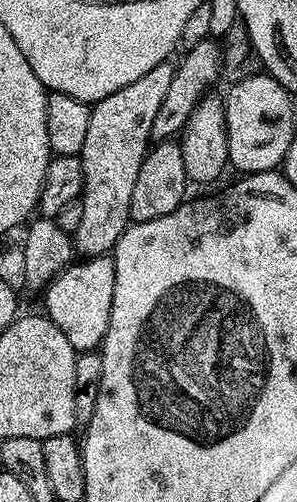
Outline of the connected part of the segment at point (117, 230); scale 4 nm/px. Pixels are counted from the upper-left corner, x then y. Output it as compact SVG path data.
M169 61L155 65L139 81L131 81L119 93L111 93L111 97L92 104L91 122L79 156L85 184L79 200L81 216L77 219L77 231L72 232L78 256L109 255L129 226L131 192L139 177L139 165L143 165L145 152L151 146L151 121L155 121L155 113L171 85L173 69L174 64Z

